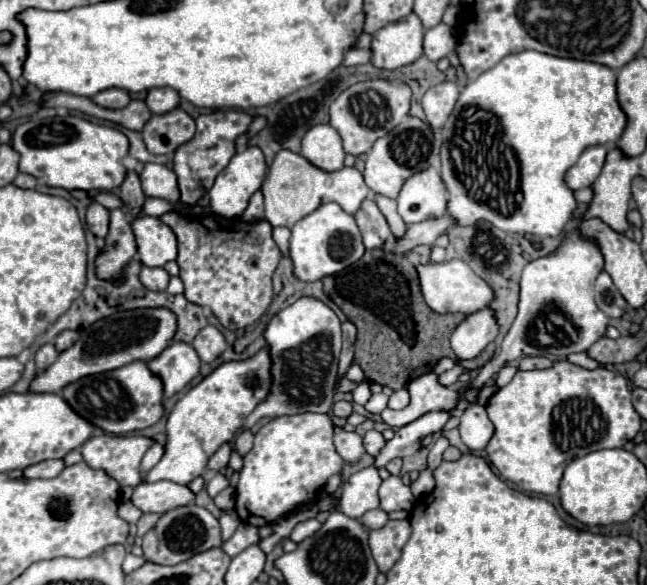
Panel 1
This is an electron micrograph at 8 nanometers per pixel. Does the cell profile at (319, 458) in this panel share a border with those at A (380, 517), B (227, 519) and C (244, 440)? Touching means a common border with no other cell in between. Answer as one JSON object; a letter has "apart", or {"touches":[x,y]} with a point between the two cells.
{"A":"apart","B":{"touches":[237,515]},"C":{"touches":[252,444]}}

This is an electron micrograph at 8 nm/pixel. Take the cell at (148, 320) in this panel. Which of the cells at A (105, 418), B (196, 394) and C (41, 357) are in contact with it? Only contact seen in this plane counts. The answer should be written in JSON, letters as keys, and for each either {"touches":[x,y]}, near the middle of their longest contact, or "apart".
{"A":{"touches":[101,373]},"B":"apart","C":{"touches":[49,365]}}

